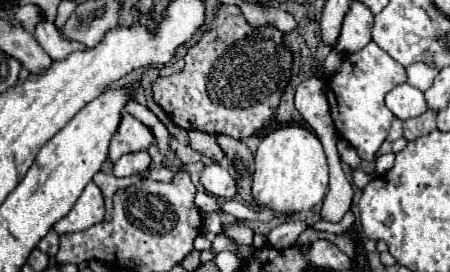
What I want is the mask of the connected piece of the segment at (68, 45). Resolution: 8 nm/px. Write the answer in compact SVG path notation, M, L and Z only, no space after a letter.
M40 21L34 27L34 39L40 43L40 47L54 59L54 61L62 61L68 53L76 51L76 49L84 49L84 45L76 43L76 41L64 41L56 29L54 23L48 21Z

